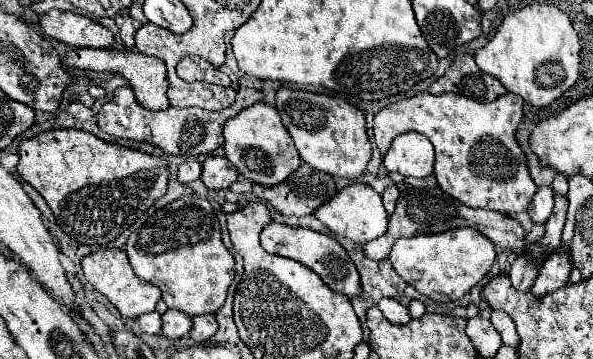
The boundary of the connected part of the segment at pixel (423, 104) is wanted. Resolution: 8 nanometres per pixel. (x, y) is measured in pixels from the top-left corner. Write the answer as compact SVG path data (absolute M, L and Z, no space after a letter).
M420 92L412 98L406 98L406 100L400 100L396 104L382 108L374 116L374 140L376 140L378 150L384 154L388 150L390 142L398 134L404 134L410 130L420 132L420 134L428 136L428 140L432 142L432 146L436 150L434 178L446 194L450 194L452 198L460 200L462 204L466 204L470 208L490 208L490 210L506 212L506 214L526 212L538 186L530 178L526 154L522 152L522 148L516 140L516 128L522 120L522 104L524 104L524 100L514 92L506 92L492 102L478 102L478 100L472 100L468 96L454 94L454 92L446 92L440 96L432 96L430 92Z

